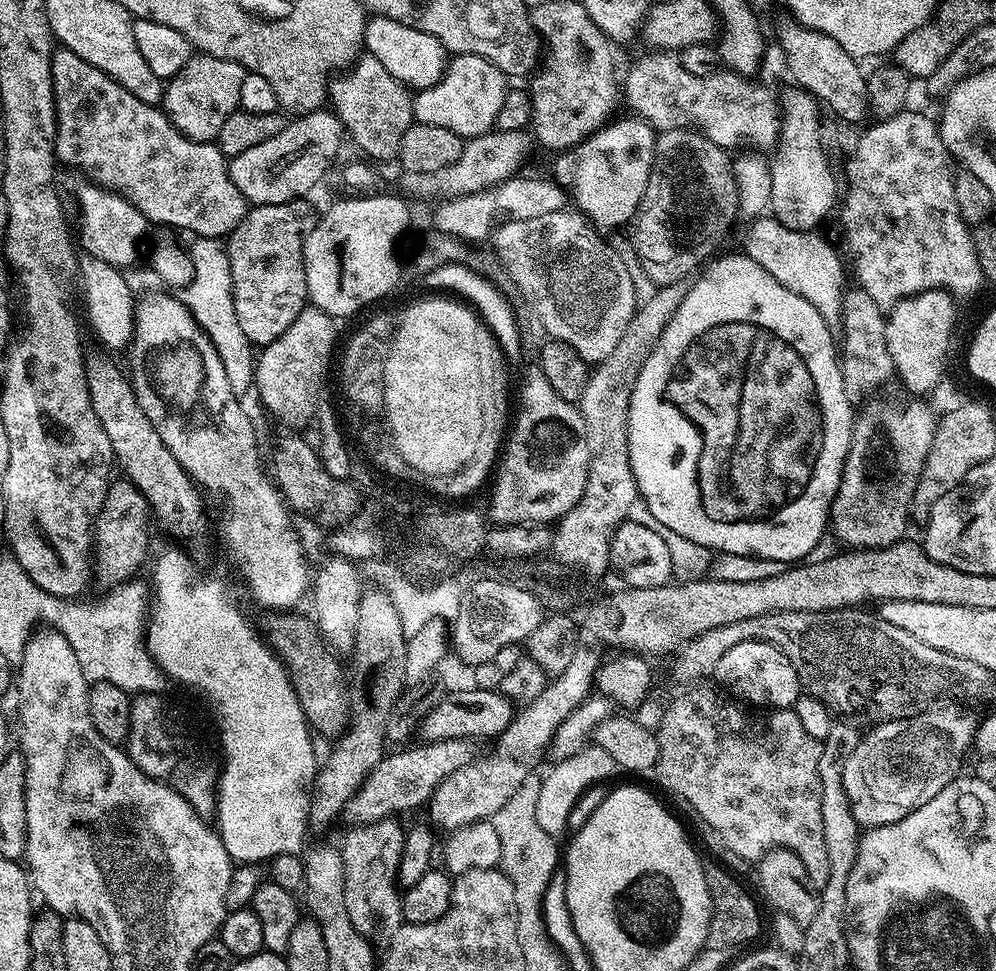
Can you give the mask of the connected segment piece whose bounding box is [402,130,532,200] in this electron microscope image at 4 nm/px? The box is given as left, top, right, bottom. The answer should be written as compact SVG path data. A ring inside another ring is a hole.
M495 130L485 132L481 136L469 137L458 156L458 160L448 167L432 171L430 174L404 172L405 193L413 192L416 196L430 196L433 200L449 199L454 196L465 196L468 193L478 193L486 188L513 178L521 168L530 150L531 137L525 132Z

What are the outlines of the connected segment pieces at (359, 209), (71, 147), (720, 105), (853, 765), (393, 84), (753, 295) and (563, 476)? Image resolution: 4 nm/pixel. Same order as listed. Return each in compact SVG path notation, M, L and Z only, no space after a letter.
M356 194L353 200L340 200L328 213L321 215L316 221L312 233L304 239L304 269L306 270L306 286L308 287L309 301L315 307L330 313L333 318L340 316L352 316L359 308L364 308L367 304L372 304L375 300L380 300L396 283L400 280L400 260L396 257L396 243L400 240L400 235L408 228L408 223L412 220L412 212L408 209L408 204L400 196L368 196L372 194Z
M63 46L57 47L52 53L52 85L56 99L56 158L61 165L69 164L72 168L81 168L82 171L89 172L92 175L89 177L101 188L110 188L112 191L125 196L153 225L169 224L172 228L181 228L184 232L193 232L191 235L196 238L201 236L227 238L240 225L242 218L248 213L250 205L238 190L238 186L230 178L228 160L220 149L219 143L206 140L189 140L168 121L168 115L157 105L147 104L138 98L134 98L134 94L130 94L130 90L126 90L118 82L110 79L105 72L98 70L90 62L78 58L78 54L74 54L70 49Z
M652 50L647 53L649 56L644 56L641 60L636 60L628 68L628 73L622 76L622 96L628 99L628 104L635 115L641 117L645 122L651 124L653 128L660 132L669 132L670 130L678 130L679 128L690 128L698 132L704 133L710 138L710 142L714 142L718 146L722 146L726 150L733 150L739 144L748 144L744 146L751 146L756 150L772 150L776 147L776 142L780 138L780 126L782 123L782 100L772 88L767 88L764 84L759 84L759 79L749 78L747 76L740 76L737 72L731 70L721 70L714 74L689 74L687 70L682 70L679 59L675 55L669 54L663 50Z
M933 706L925 711L920 712L916 716L907 716L901 720L887 720L884 724L877 724L871 730L865 731L861 735L858 746L851 749L844 757L844 773L842 774L842 782L846 790L846 798L850 802L850 810L856 823L860 825L861 829L867 830L869 828L881 828L887 824L898 822L902 818L906 818L914 810L918 810L922 806L926 806L926 802L930 802L930 798L934 798L934 794L938 794L938 790L942 790L952 780L957 779L958 773L961 771L960 759L964 756L964 751L967 748L973 747L976 739L977 717L972 717L970 713L963 712L960 706Z
M367 54L356 58L351 66L329 81L329 103L355 144L365 157L395 161L399 157L401 138L414 123L413 93L408 86L394 78L386 66Z
M737 250L729 256L719 256L691 281L692 288L690 284L674 318L670 318L666 330L646 358L638 374L638 382L634 382L628 407L630 466L634 470L639 499L649 508L657 524L716 554L729 552L757 556L763 560L777 560L788 566L811 557L815 544L825 539L832 499L836 497L840 475L852 441L854 404L852 408L848 401L851 400L850 393L844 388L838 344L837 341L836 344L832 341L833 329L828 327L822 314L818 314L818 310L814 310L814 306L806 302L806 298L794 294L794 290L786 290L786 286L782 286L778 278L762 270L762 266L758 266L758 262L754 262L743 251Z
M532 370L525 378L520 396L520 413L514 416L516 429L507 433L502 459L494 472L496 485L492 488L490 520L496 526L551 525L576 505L586 488L592 457L586 422L579 407L559 396L554 386L546 382L546 374L538 370Z

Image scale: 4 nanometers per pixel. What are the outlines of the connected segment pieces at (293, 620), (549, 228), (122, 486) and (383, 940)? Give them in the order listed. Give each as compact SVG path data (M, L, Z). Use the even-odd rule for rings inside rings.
M296 610L269 611L265 615L268 617L264 620L264 628L262 624L262 632L272 651L284 661L304 712L324 712L324 725L320 732L336 738L350 723L349 697L340 696L340 660L330 651L315 623L298 613Z
M579 210L542 214L542 218L505 219L494 232L497 258L504 263L509 278L516 283L519 295L541 318L547 335L553 341L571 346L589 366L598 365L614 354L618 338L626 334L626 326L630 326L630 318L638 307L635 298L638 284L632 281L631 270L599 235L603 236Z
M127 478L113 479L108 485L97 523L93 525L94 574L98 582L115 586L139 573L137 570L148 552L150 522L148 499L137 485Z
M389 818L353 827L344 840L344 848L339 849L344 863L346 914L350 914L352 925L376 946L387 946L405 923L404 911L400 909L402 892L396 879L406 835L400 822Z

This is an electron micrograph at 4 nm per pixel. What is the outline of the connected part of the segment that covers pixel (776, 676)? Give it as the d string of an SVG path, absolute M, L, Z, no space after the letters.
M760 640L732 646L718 658L712 676L721 685L718 686L726 688L735 699L760 704L754 706L764 708L792 708L802 694L802 685L793 664L771 643L762 643Z

